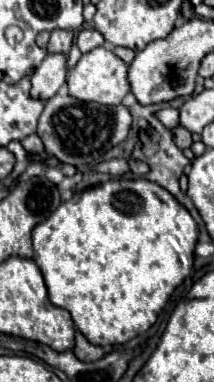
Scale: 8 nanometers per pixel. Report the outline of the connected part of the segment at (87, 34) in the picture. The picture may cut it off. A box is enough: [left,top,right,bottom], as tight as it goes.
[77,28,105,52]

